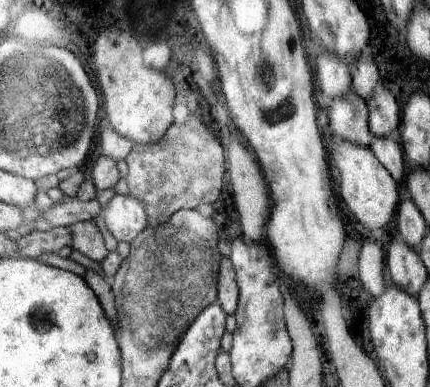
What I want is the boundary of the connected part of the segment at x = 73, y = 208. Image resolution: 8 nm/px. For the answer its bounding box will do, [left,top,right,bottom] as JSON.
[40,198,101,227]

